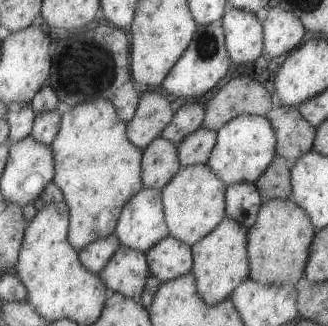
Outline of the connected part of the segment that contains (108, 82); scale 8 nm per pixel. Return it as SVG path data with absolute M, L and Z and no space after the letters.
M86 25L72 31L70 37L56 43L47 83L54 88L60 103L70 108L98 97L109 99L120 119L128 123L134 117L141 93L130 71L131 42L126 33L112 25Z

